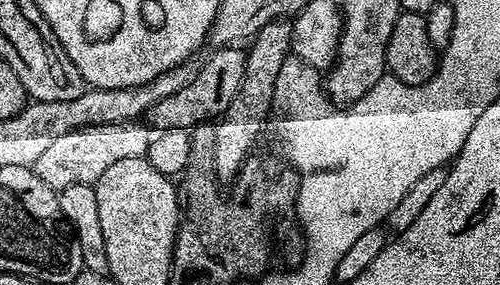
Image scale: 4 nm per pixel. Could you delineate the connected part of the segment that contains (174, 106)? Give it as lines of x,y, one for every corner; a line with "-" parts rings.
221,46
213,50
208,61
193,74
192,80
178,93
170,93
170,97
162,97
150,108
146,116
147,126
157,132
185,131
191,132
200,123
219,120
221,115
230,109
230,101
238,93
242,85
242,77
246,73
245,52
239,46

